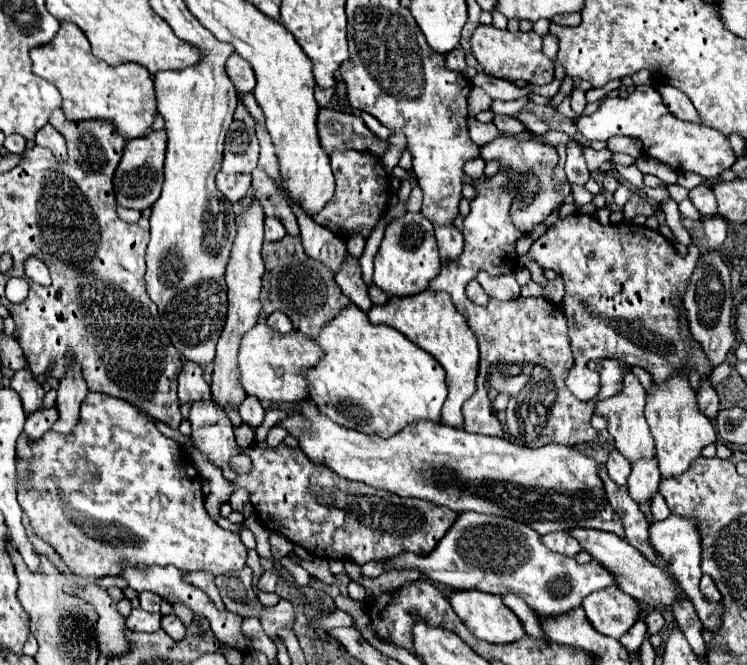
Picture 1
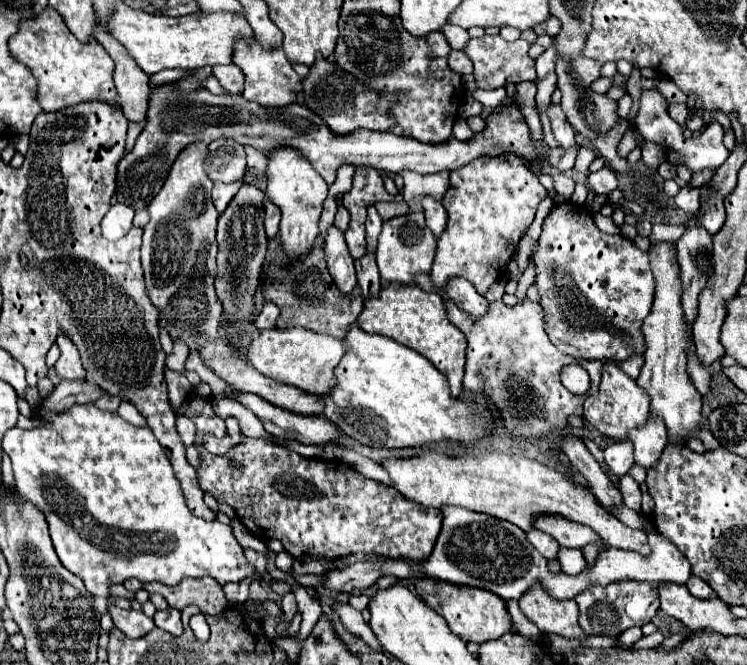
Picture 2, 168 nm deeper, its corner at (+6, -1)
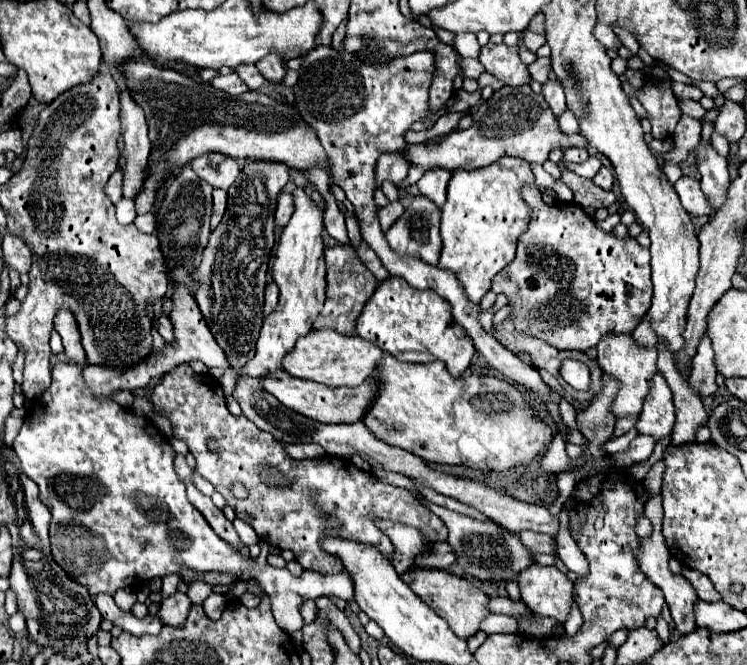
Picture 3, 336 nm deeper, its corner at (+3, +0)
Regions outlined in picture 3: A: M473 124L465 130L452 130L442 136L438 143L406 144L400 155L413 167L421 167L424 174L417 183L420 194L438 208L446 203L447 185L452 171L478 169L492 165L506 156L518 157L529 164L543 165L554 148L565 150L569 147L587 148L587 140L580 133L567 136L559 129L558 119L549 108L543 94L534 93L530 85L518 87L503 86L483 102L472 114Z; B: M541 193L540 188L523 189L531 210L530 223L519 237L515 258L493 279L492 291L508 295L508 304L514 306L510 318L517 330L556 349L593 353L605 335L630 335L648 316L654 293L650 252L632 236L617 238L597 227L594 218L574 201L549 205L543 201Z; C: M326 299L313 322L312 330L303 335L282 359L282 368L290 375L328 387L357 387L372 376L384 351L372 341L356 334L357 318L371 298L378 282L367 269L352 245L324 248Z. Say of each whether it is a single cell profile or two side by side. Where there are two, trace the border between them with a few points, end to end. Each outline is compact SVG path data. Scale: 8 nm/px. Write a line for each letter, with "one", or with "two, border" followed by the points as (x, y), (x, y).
A: two, border (424, 172), (437, 167), (451, 172)
B: one
C: two, border (312, 330), (332, 328), (345, 335), (355, 334)

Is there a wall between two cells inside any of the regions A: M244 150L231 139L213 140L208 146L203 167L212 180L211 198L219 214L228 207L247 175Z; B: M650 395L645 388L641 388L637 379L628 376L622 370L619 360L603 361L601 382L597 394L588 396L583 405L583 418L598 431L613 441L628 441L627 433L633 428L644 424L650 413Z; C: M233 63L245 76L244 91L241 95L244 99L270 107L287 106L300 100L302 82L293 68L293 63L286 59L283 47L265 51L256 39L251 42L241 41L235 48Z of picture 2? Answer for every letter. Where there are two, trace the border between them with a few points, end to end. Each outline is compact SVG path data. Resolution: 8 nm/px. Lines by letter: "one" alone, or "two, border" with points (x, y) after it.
A: two, border (242, 181), (227, 183), (213, 183)
B: one
C: one

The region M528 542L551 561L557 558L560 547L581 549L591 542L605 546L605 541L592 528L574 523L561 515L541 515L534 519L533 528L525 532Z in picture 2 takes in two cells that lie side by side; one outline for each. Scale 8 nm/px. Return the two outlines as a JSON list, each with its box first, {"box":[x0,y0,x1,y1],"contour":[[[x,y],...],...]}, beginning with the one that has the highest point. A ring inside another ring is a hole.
[{"box":[533,516,605,549],"contour":[[[538,516],[537,519],[534,519],[533,527],[545,534],[550,534],[561,547],[581,549],[591,542],[605,546],[605,541],[602,541],[602,537],[598,536],[592,528],[585,524],[574,523],[573,520],[567,520],[565,516]]]},{"box":[525,528,560,561],"contour":[[[532,528],[528,532],[525,532],[528,542],[546,558],[546,561],[551,561],[557,558],[557,552],[560,549],[560,545],[558,545],[558,541],[550,534],[545,534],[541,530],[537,530],[536,528]]]}]

